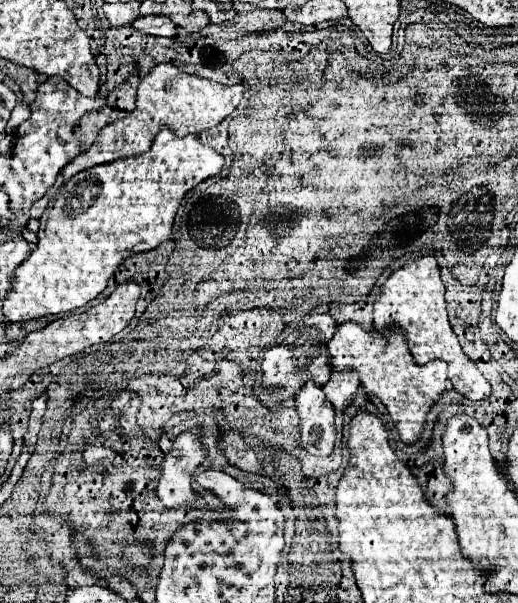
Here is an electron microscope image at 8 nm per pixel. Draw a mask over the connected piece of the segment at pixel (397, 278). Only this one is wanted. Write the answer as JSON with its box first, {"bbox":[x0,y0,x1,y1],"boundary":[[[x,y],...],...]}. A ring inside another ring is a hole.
{"bbox":[373,256,491,400],"boundary":[[[423,256],[417,260],[411,260],[399,270],[393,270],[391,276],[381,286],[379,294],[375,296],[375,312],[373,312],[373,324],[377,330],[385,330],[391,322],[399,324],[399,328],[405,332],[409,350],[415,358],[415,362],[425,364],[429,360],[441,358],[449,364],[449,380],[453,388],[463,394],[469,400],[483,400],[491,394],[491,384],[485,380],[485,376],[475,368],[475,362],[463,352],[455,332],[451,330],[449,318],[447,318],[447,304],[445,304],[445,284],[441,282],[441,268],[435,260],[435,256]]]}

